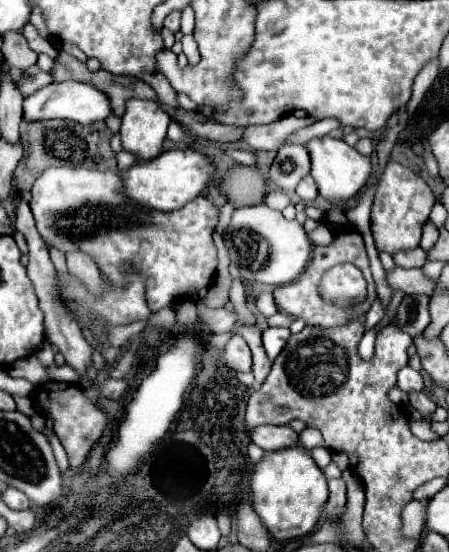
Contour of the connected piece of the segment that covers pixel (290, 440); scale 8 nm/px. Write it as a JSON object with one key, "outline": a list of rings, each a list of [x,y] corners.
{"outline":[[[257,426],[251,434],[251,440],[265,452],[275,452],[299,444],[299,434],[289,426]]]}

